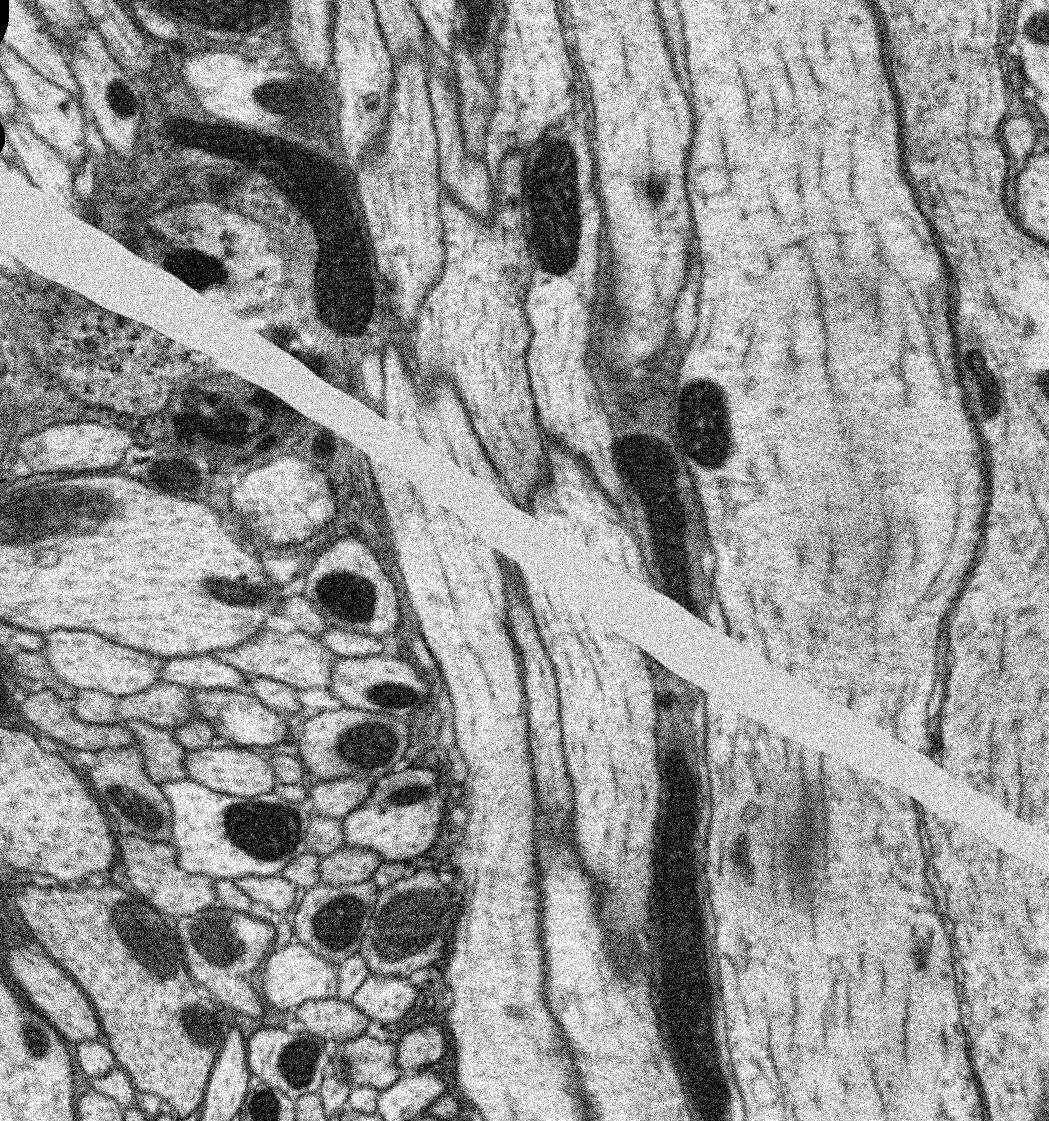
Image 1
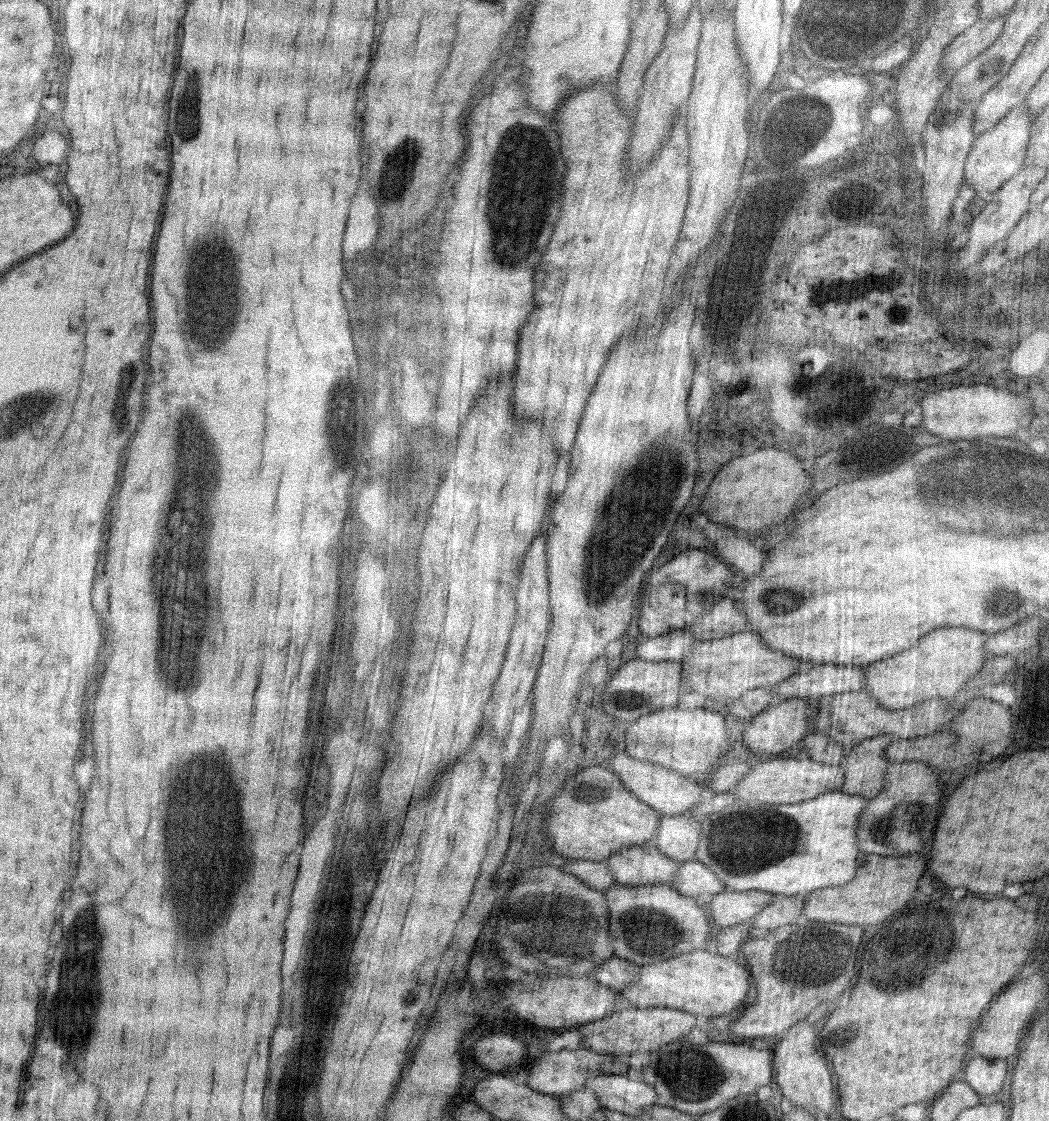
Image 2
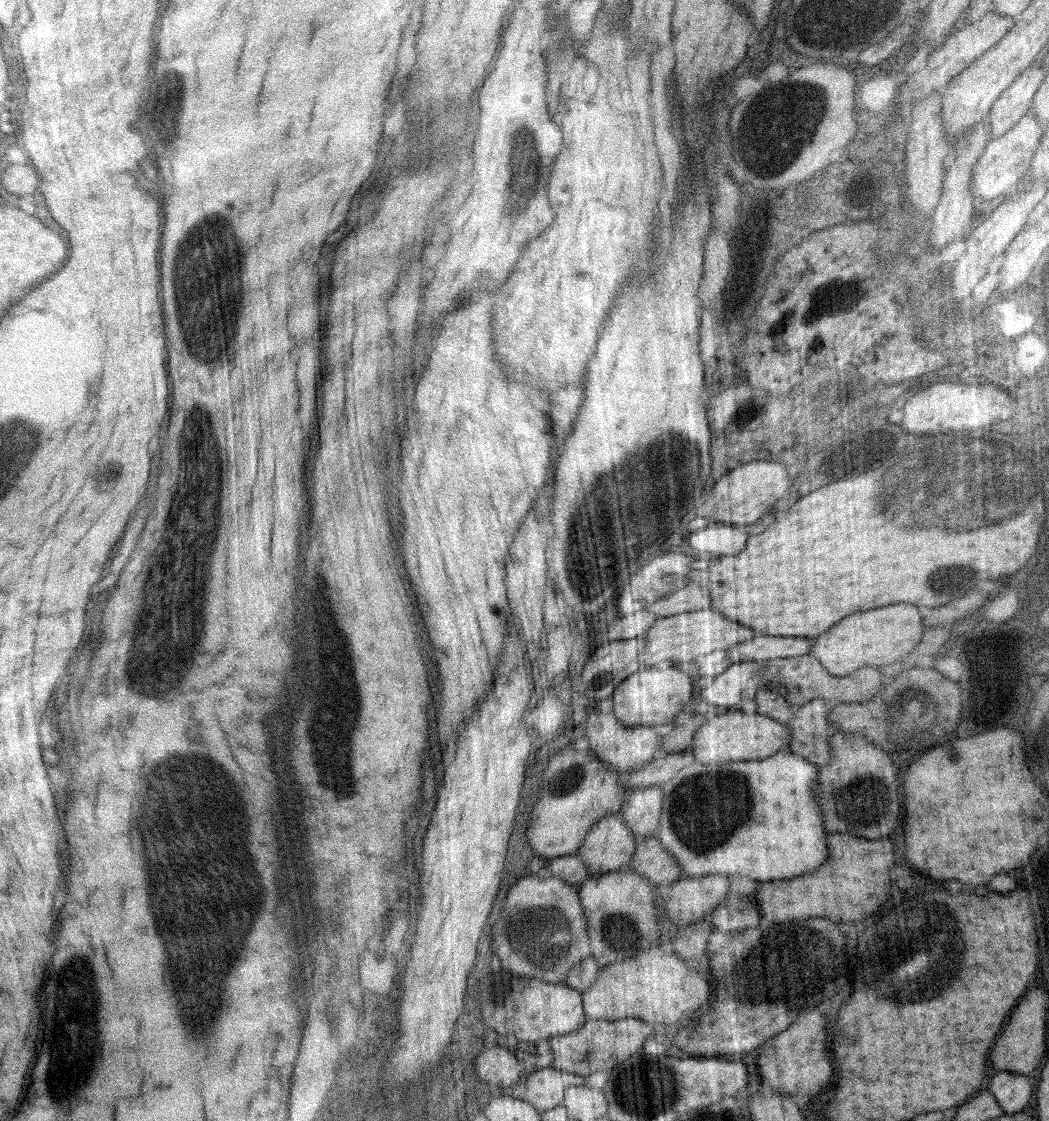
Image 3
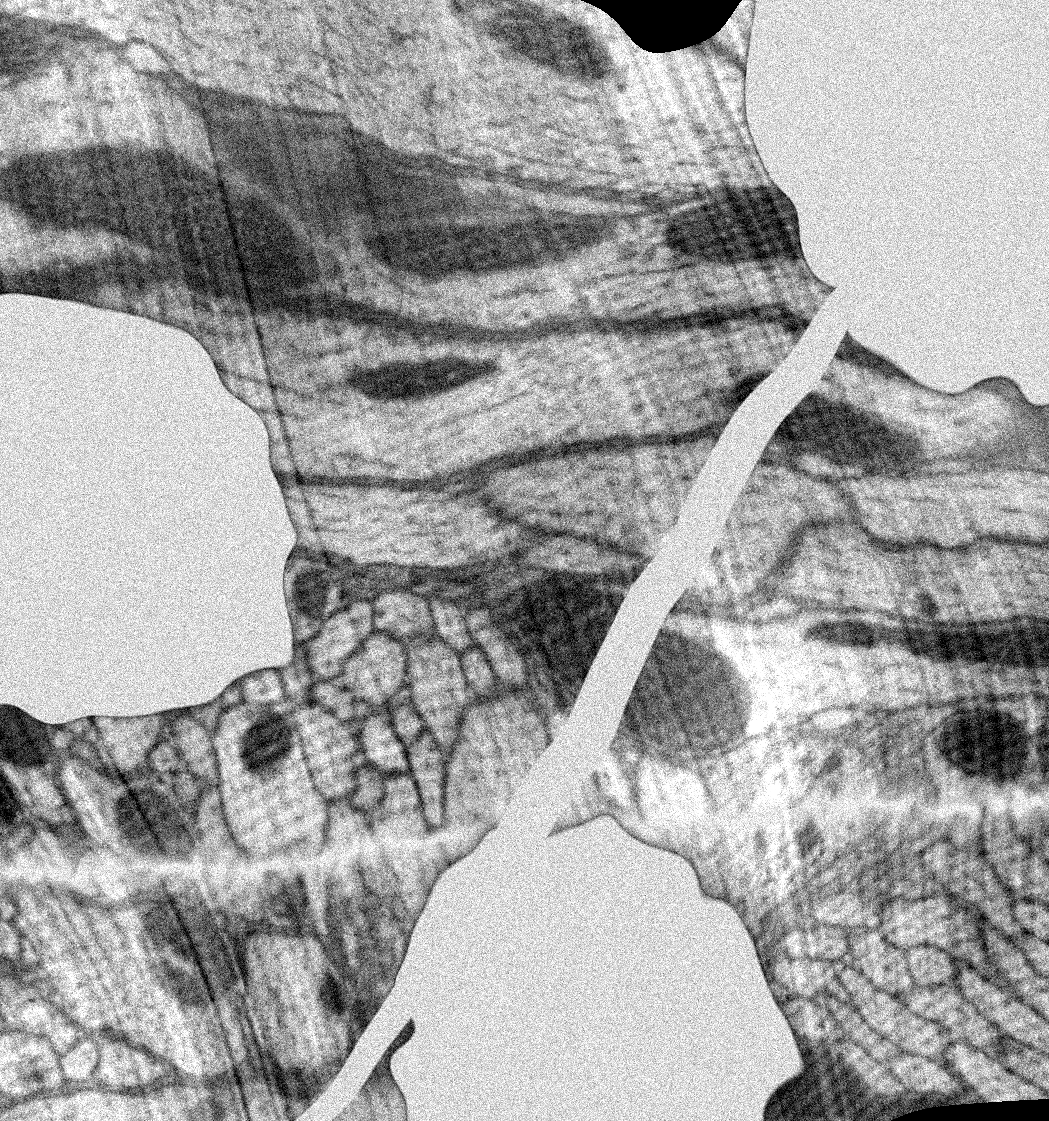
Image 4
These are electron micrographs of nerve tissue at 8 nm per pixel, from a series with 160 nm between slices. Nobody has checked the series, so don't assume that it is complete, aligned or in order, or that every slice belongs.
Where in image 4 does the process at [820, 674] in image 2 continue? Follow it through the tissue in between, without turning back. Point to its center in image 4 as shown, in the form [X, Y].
[425, 760]

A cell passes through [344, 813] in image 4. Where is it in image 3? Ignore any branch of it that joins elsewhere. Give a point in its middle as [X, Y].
[811, 733]

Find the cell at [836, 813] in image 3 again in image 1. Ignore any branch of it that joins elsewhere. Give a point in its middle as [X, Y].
[122, 786]

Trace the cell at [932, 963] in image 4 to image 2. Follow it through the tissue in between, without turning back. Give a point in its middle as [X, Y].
[1042, 45]

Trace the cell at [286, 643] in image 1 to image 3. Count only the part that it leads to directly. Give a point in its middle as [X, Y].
[689, 636]

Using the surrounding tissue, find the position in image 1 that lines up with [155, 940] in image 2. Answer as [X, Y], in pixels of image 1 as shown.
[855, 963]

